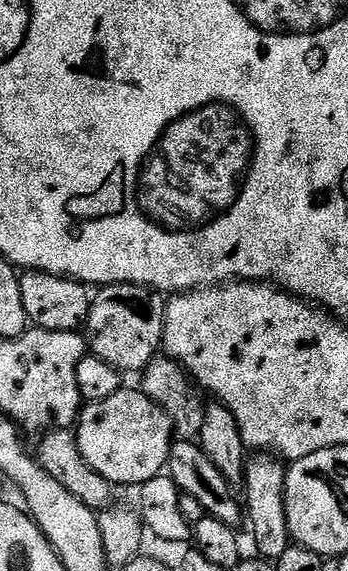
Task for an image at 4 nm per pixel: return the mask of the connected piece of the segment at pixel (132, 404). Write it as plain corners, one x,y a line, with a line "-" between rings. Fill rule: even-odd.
123,388
107,400
88,403
79,415
75,433
87,462
117,488
139,488
162,473
168,467
175,441
173,419
139,388

